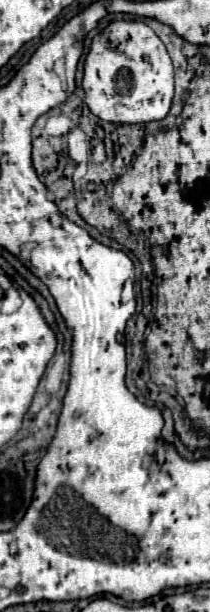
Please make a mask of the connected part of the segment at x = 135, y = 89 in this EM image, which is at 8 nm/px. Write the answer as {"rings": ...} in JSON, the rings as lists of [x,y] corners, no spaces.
{"rings":[[[111,21],[101,33],[93,37],[91,49],[85,57],[83,75],[85,103],[93,115],[111,123],[147,123],[159,121],[169,113],[173,99],[173,65],[171,57],[157,37],[157,33],[143,21]]]}

